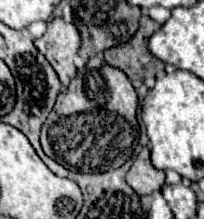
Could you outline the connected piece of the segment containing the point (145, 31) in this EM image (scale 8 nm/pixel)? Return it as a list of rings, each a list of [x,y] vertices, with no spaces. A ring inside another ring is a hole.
[[[141,17],[137,33],[125,45],[111,47],[105,51],[105,61],[111,67],[119,67],[131,81],[155,77],[165,65],[157,57],[153,57],[147,49],[149,37],[159,29],[151,17]]]

